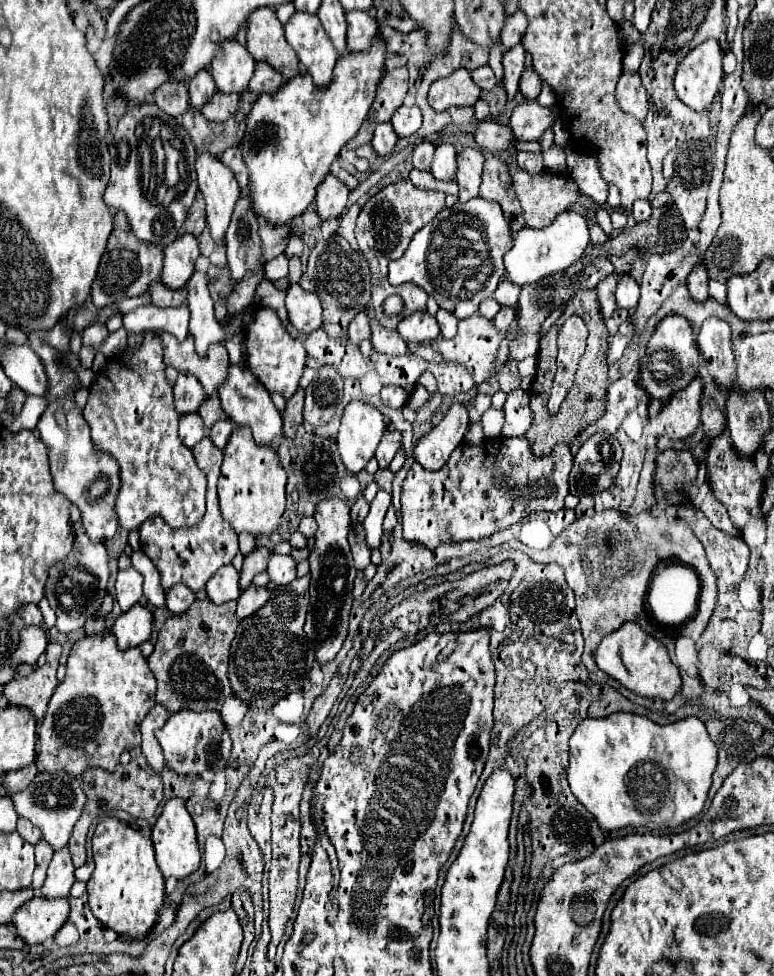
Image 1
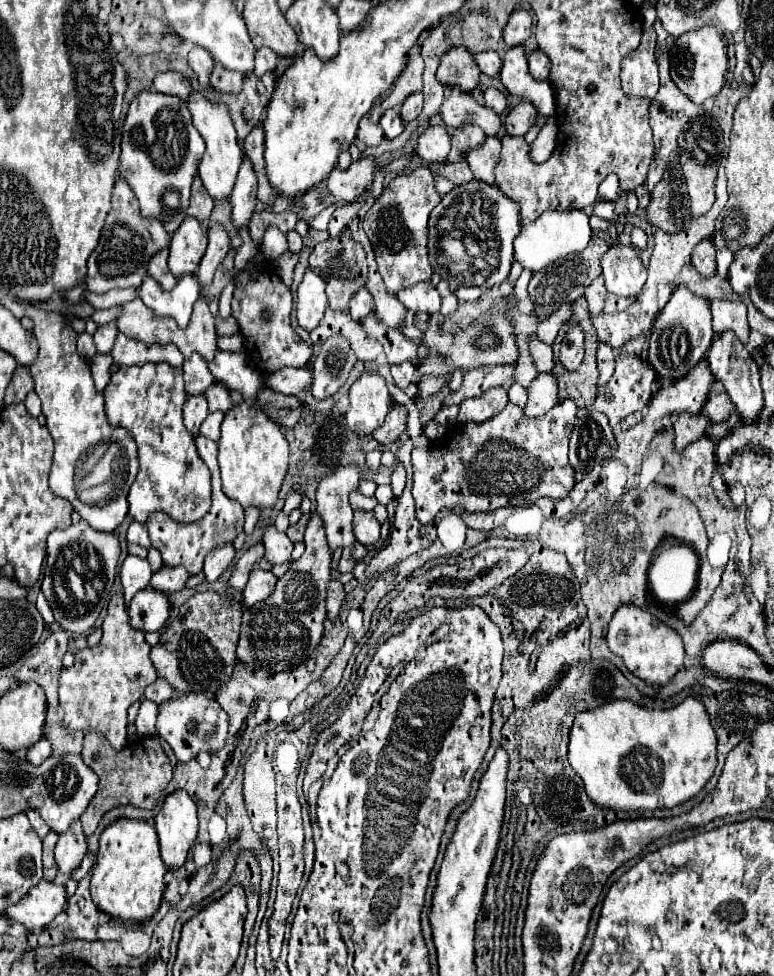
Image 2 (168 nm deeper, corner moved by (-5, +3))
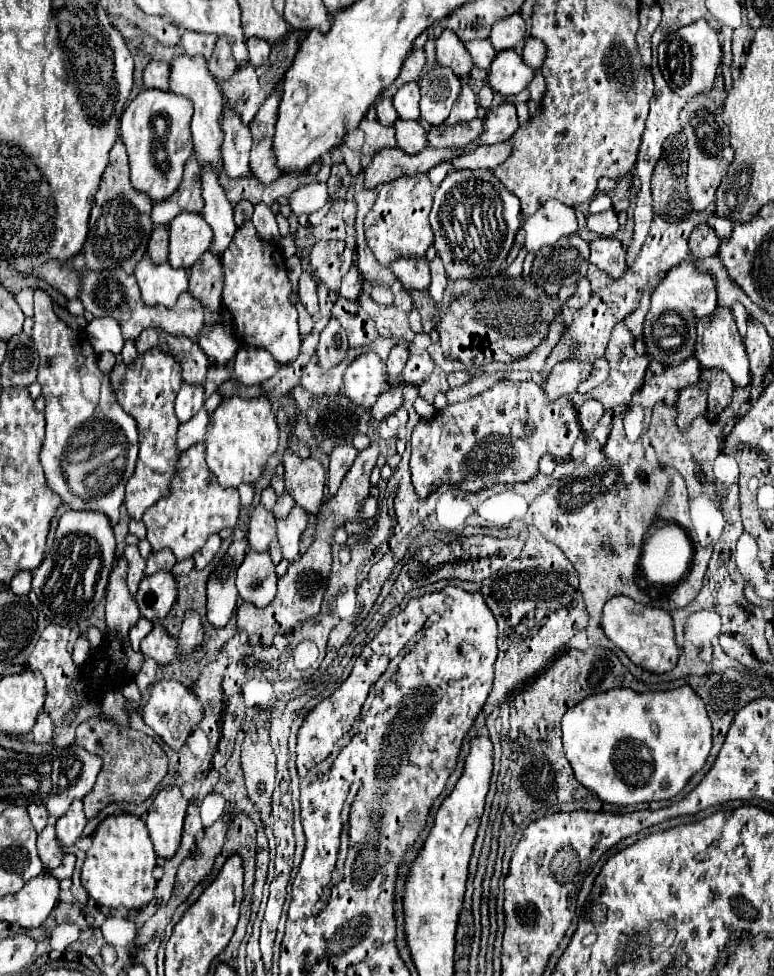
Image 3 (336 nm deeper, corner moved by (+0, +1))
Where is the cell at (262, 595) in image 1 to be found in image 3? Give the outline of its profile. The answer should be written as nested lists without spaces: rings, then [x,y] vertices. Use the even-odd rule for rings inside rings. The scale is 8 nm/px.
[[[248,550],[236,576],[236,588],[242,600],[252,602],[258,608],[270,604],[270,600],[274,600],[276,596],[278,582],[274,568],[276,566],[270,558],[270,550],[266,552]]]

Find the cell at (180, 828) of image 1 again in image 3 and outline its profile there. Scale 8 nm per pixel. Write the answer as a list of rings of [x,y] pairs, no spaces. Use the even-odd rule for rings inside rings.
[[[178,786],[162,788],[156,794],[146,816],[146,826],[158,856],[172,858],[178,850],[186,806],[188,800],[182,796]]]

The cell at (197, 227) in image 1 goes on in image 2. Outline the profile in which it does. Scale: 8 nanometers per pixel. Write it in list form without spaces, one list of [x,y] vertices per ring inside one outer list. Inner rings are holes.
[[[195,176],[193,180],[193,190],[191,190],[191,206],[187,208],[187,216],[197,218],[201,224],[205,224],[211,216],[213,210],[213,200],[207,194],[207,190],[203,190],[203,182],[199,176]]]

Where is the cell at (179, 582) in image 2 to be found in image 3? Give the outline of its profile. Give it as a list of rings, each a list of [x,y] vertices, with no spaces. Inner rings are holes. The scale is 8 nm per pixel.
[[[162,548],[162,550],[158,550],[158,552],[152,550],[150,556],[148,556],[148,562],[146,562],[146,570],[144,570],[144,574],[150,576],[150,574],[160,572],[160,570],[172,570],[174,562],[176,562],[176,558],[174,558],[174,554],[172,554],[168,548]]]

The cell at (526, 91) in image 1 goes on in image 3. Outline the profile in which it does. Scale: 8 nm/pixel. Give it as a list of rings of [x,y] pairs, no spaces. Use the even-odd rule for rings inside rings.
[[[526,38],[526,44],[524,44],[524,52],[522,52],[522,58],[526,60],[526,64],[530,64],[534,70],[542,66],[544,62],[544,54],[546,54],[546,46],[542,40],[538,38]]]

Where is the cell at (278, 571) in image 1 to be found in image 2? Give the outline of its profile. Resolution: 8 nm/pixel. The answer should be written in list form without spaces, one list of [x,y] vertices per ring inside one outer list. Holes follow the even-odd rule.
[[[275,526],[267,528],[263,536],[263,546],[265,546],[265,558],[267,562],[271,562],[271,566],[291,562],[293,542],[287,538],[287,534],[279,532]]]

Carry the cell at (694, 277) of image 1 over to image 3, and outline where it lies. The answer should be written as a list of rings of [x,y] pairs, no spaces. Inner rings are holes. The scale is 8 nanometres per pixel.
[[[698,224],[690,234],[690,252],[694,258],[706,258],[716,256],[720,246],[720,238],[714,228],[708,224]]]

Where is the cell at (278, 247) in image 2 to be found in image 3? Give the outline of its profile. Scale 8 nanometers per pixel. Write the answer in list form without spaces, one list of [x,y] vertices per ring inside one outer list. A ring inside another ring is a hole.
[[[258,202],[254,206],[252,222],[254,222],[258,234],[264,240],[272,240],[272,242],[278,242],[280,240],[280,232],[278,232],[278,224],[276,224],[276,214],[272,212],[272,208],[268,204]]]

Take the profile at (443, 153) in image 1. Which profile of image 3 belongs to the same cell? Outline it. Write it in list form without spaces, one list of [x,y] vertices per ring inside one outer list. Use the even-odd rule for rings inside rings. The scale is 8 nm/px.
[[[398,118],[394,122],[394,130],[396,130],[396,144],[404,152],[414,154],[414,152],[418,152],[418,150],[428,146],[426,144],[426,130],[416,120],[402,120],[402,118]]]

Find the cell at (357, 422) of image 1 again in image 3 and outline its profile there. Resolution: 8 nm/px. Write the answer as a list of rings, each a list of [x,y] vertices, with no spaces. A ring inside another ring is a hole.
[[[374,352],[358,356],[344,372],[344,392],[358,406],[372,408],[378,394],[386,388],[390,388],[390,384],[384,376],[384,364]]]

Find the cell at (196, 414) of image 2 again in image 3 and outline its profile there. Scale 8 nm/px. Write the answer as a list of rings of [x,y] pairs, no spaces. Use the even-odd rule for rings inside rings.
[[[182,384],[178,396],[176,396],[176,416],[180,422],[190,420],[204,404],[204,388]]]

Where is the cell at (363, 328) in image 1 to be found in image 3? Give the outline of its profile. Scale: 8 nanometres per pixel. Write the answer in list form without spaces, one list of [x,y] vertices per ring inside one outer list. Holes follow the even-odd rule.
[[[352,264],[352,268],[342,278],[340,296],[348,298],[348,300],[356,300],[360,296],[360,292],[362,292],[362,278],[360,278],[360,272],[358,272],[356,264]]]

